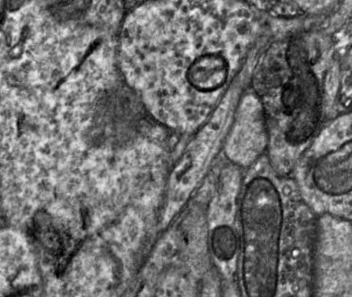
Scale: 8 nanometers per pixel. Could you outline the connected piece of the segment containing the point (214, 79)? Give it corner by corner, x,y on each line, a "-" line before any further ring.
219,56
201,57
190,66
187,76
190,83
200,90
214,89
225,80
225,61

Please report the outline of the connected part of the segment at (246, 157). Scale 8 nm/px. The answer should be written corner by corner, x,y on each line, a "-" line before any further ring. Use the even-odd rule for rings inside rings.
253,91
241,96
233,124
224,140
222,156
240,167
250,167
262,154
266,154
267,131
262,104

